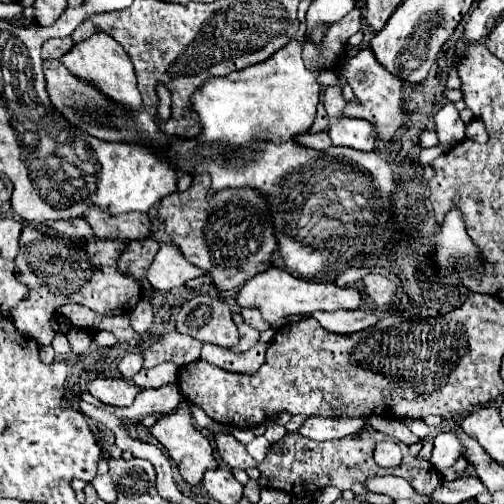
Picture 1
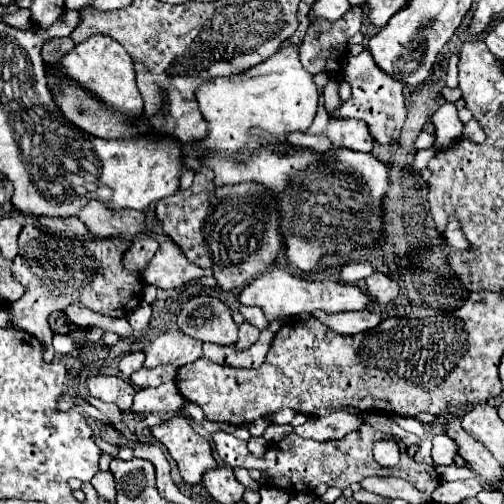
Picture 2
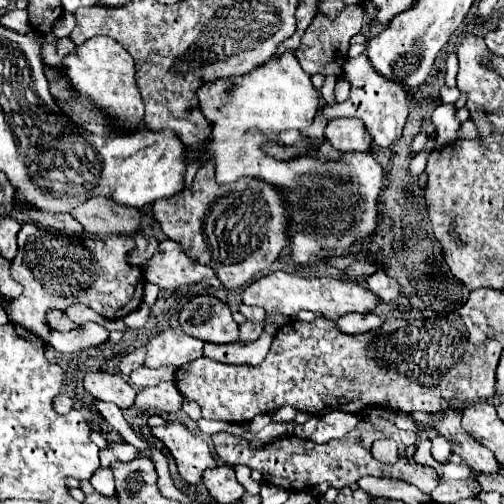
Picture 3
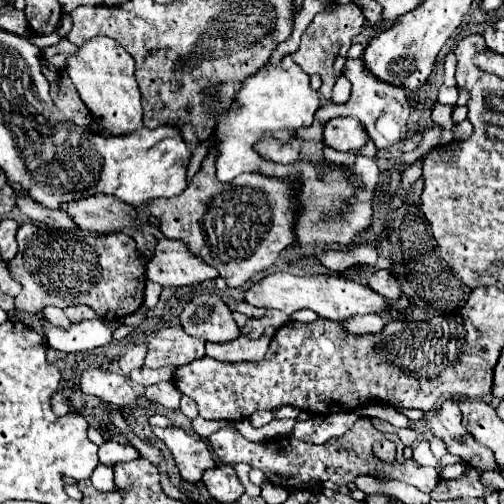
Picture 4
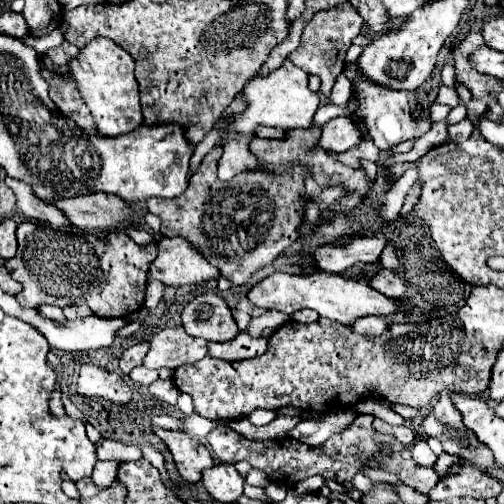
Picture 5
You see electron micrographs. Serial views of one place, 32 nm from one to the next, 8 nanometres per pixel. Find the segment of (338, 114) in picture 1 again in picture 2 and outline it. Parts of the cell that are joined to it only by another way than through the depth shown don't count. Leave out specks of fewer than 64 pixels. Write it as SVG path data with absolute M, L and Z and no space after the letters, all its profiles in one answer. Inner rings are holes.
M352 6L344 18L340 20L334 20L334 22L328 22L328 20L314 20L306 32L306 42L300 44L298 48L298 54L300 54L300 62L302 66L308 70L308 72L326 72L330 76L330 82L322 88L322 96L324 96L324 106L328 112L336 110L342 100L338 98L338 76L340 76L340 68L344 64L344 58L346 58L346 52L348 52L348 40L360 32L360 26L362 26L362 8L356 8Z

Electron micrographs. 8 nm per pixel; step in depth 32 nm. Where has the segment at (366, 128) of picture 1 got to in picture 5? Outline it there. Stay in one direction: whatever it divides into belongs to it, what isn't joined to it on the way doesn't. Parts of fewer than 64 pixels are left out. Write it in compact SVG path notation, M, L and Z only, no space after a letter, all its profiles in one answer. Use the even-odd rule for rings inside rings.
M334 118L322 126L322 136L318 146L328 152L346 152L362 142L360 130L356 128L354 120L350 118Z

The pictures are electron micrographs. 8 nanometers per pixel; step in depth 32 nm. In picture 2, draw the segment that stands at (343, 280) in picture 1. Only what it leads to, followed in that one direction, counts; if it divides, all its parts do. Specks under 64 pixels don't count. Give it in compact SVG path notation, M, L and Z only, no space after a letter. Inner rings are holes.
M352 262L343 266L338 282L356 283L361 279L366 279L374 272L374 269L367 262Z

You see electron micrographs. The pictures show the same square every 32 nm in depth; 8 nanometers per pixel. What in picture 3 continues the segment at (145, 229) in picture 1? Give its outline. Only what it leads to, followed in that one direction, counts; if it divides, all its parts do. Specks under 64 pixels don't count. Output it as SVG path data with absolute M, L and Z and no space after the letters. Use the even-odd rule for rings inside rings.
M96 196L72 210L72 216L82 228L96 236L132 234L140 226L140 212L136 208L116 208L112 200Z

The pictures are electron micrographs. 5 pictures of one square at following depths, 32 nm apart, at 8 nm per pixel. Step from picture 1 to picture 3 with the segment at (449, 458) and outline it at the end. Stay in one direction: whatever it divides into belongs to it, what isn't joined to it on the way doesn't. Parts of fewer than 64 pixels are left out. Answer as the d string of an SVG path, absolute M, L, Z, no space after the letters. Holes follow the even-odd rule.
M434 436L432 438L432 454L438 462L444 462L452 452L450 452L450 446L446 444L446 440L442 436Z

